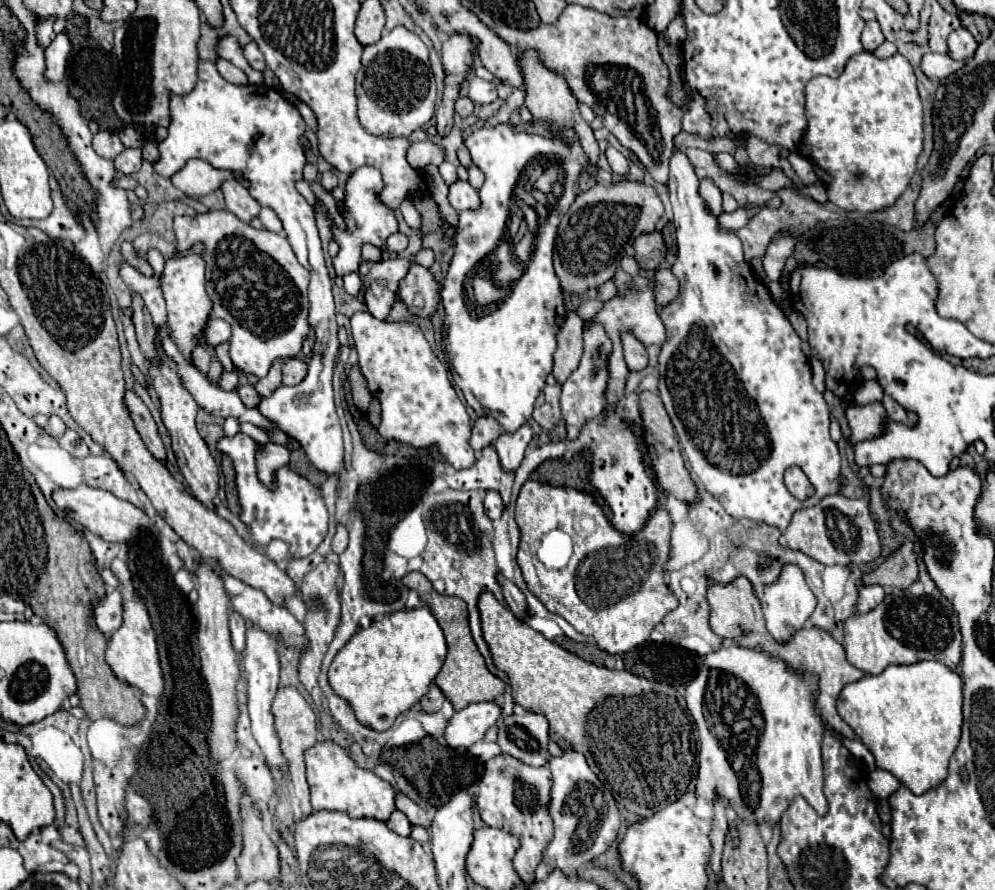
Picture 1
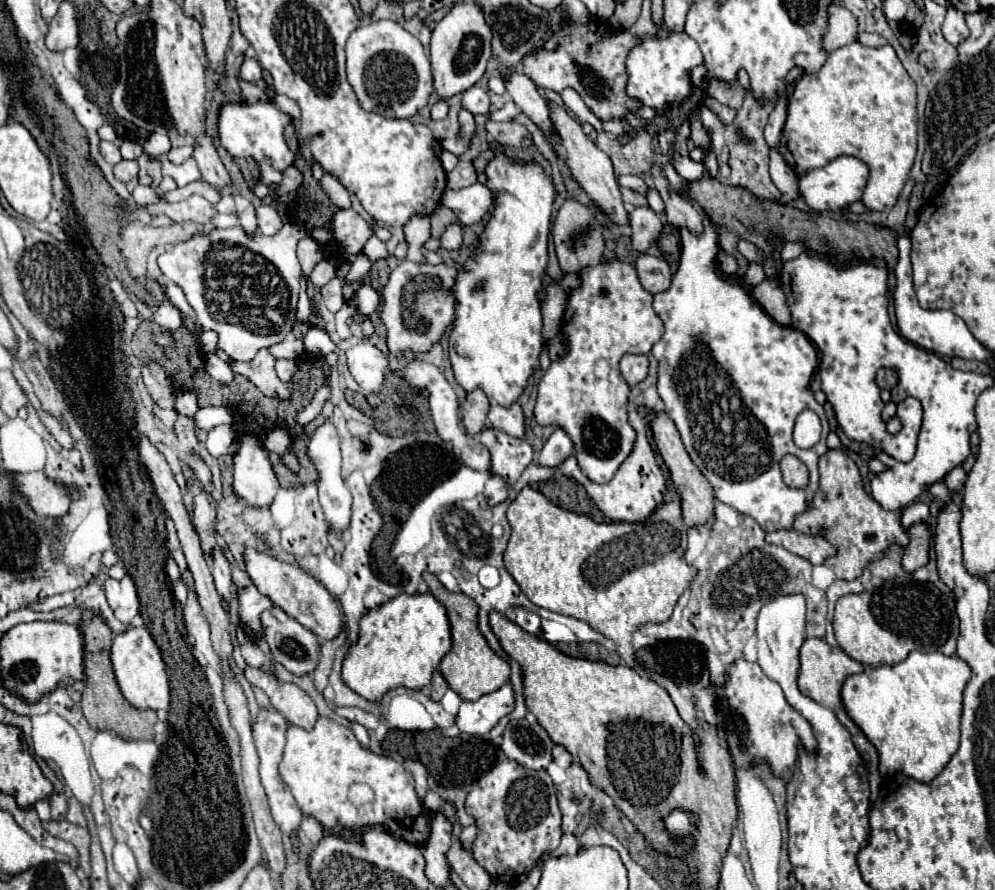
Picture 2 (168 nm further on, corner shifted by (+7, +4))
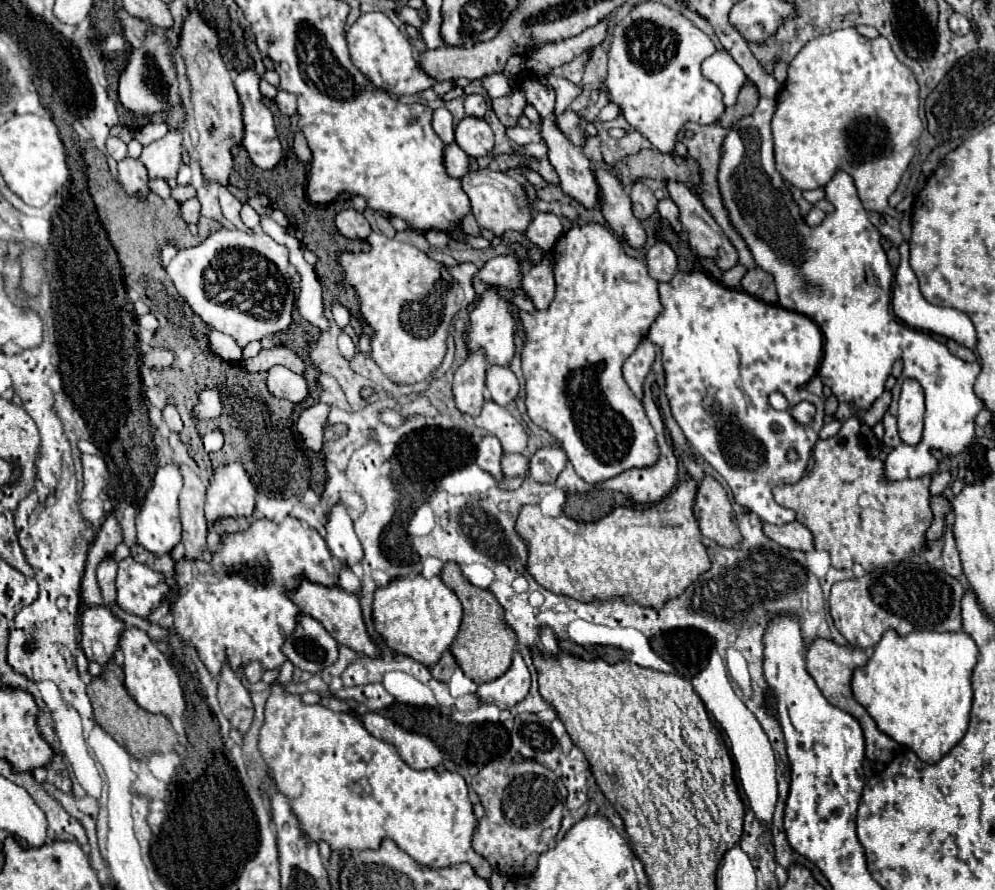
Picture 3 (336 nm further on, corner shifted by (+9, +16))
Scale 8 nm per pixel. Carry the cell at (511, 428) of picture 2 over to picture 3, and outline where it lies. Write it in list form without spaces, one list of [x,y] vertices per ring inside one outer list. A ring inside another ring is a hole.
[[[489,366],[489,370],[487,370],[487,390],[489,390],[493,402],[507,406],[509,402],[515,400],[517,392],[519,392],[517,376],[513,374],[511,368]]]

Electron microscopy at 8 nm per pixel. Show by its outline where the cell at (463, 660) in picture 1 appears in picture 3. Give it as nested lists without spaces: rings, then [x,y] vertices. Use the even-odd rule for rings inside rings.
[[[447,562],[443,572],[441,572],[443,582],[459,596],[461,604],[463,604],[463,624],[459,630],[459,636],[455,638],[455,642],[451,644],[451,652],[457,658],[461,670],[477,684],[489,682],[499,678],[501,674],[507,672],[507,668],[511,666],[511,658],[517,646],[515,640],[515,632],[513,628],[503,620],[503,606],[495,600],[495,596],[489,590],[477,588],[473,586],[461,572],[459,564],[455,562]]]

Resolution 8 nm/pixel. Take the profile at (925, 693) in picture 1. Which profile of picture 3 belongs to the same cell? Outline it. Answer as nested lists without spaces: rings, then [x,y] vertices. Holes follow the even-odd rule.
[[[887,630],[873,658],[853,674],[855,700],[871,714],[879,730],[911,748],[923,762],[939,762],[967,732],[973,688],[971,672],[979,648],[967,632],[911,632],[899,636]]]

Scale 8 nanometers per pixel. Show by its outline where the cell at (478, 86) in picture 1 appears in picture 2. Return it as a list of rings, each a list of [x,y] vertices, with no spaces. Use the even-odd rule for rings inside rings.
[[[479,86],[467,88],[463,92],[463,108],[467,108],[473,114],[487,114],[489,112],[489,96],[487,96],[487,90],[483,90]]]

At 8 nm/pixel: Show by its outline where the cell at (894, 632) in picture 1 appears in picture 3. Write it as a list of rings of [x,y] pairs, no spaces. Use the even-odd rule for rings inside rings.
[[[903,562],[885,566],[855,580],[835,582],[829,596],[829,610],[837,630],[851,646],[875,646],[883,632],[893,628],[905,636],[915,630],[957,632],[961,630],[961,598],[965,590],[961,582],[943,570],[917,566],[917,562]]]

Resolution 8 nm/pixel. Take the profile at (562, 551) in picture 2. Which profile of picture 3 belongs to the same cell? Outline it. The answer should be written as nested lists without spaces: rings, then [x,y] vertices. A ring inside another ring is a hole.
[[[689,478],[649,508],[621,506],[593,524],[581,524],[567,516],[547,518],[539,506],[523,506],[517,532],[529,546],[531,576],[549,592],[583,602],[631,596],[641,606],[661,608],[711,568],[693,514],[697,486],[697,480]]]

